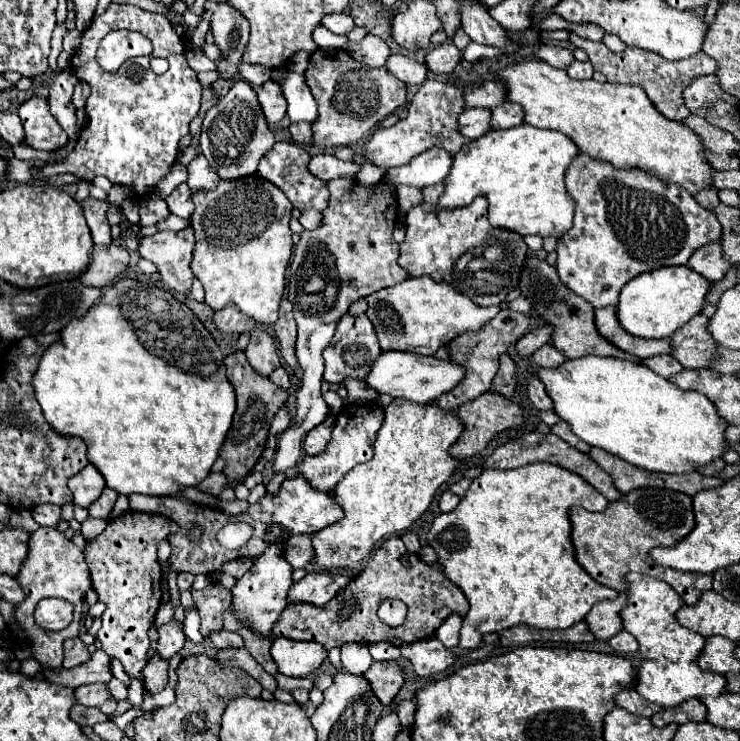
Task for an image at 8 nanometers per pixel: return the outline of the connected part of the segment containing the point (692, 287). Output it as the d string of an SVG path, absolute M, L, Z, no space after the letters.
M673 266L663 270L653 270L651 274L641 274L623 286L617 302L617 320L627 334L637 338L667 338L695 314L701 312L709 282L699 278L687 266Z

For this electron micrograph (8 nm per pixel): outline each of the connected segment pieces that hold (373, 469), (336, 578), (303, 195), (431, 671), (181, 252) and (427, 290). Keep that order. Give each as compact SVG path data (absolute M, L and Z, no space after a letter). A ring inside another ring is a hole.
M393 400L385 408L383 426L373 442L373 458L353 466L333 490L335 502L343 508L343 518L311 536L315 550L311 562L323 572L349 570L363 562L385 538L407 530L459 466L459 460L449 456L449 448L461 432L463 424L453 412Z
M307 574L303 580L293 584L287 594L287 604L313 604L325 606L343 586L353 580L349 574Z
M277 142L269 152L263 154L259 168L257 168L257 176L275 184L293 204L293 208L297 210L305 210L305 208L315 208L319 212L323 212L327 208L329 202L329 194L327 194L327 186L323 180L315 178L313 174L309 174L307 170L307 162L309 162L309 154L289 142Z
M425 638L401 646L401 654L411 660L415 672L421 678L437 676L457 662L457 656L451 650L447 650L437 638Z
M191 226L181 232L157 232L141 238L139 254L151 260L163 278L163 282L179 292L189 294L193 272L189 268L193 252L193 230Z
M429 276L407 278L405 282L383 288L367 298L367 318L373 322L381 350L401 350L431 356L439 346L465 330L479 330L501 310L499 305L475 306L467 296L455 292L449 284L437 284Z

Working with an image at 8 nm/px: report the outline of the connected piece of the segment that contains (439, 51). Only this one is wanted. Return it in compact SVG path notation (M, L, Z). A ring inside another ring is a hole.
M445 42L441 46L435 46L425 56L425 66L437 76L449 76L453 74L455 66L459 64L459 50L453 42Z

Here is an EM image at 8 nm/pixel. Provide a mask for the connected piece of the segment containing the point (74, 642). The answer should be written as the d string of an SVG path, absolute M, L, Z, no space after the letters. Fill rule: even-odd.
M69 638L65 644L65 660L63 660L63 668L75 668L79 664L85 664L91 654L87 650L87 646L79 640L79 638Z

